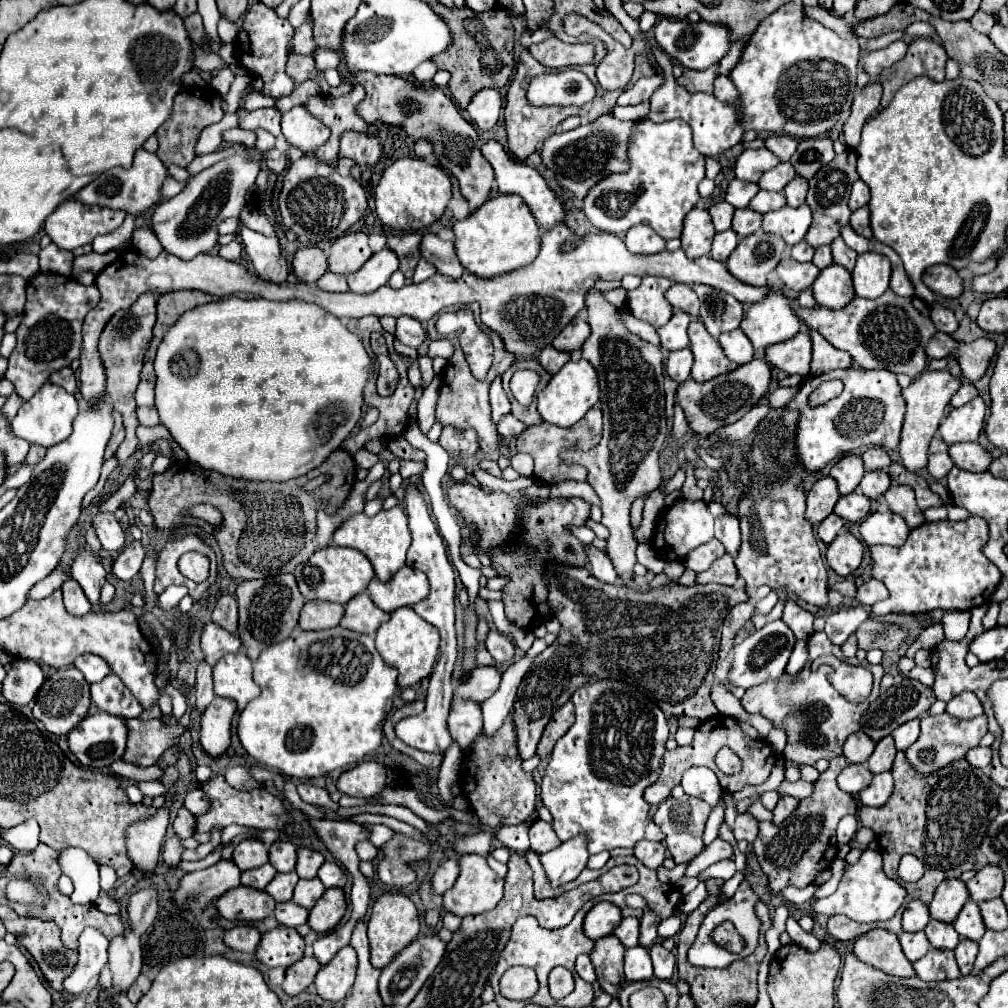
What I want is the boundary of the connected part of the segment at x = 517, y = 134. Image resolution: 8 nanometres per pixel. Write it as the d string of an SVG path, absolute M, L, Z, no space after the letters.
M522 52L520 54L520 60L518 60L518 66L516 66L516 76L514 80L510 82L508 86L508 94L506 94L506 108L504 108L504 120L506 120L506 134L508 134L508 148L516 154L518 160L526 160L532 152L538 150L538 144L544 142L550 134L554 134L556 126L568 118L568 116L578 116L580 114L580 108L578 106L566 106L566 108L560 108L560 106L548 106L548 108L536 108L536 106L530 106L528 100L526 100L526 88L532 80L532 76L536 74L544 74L548 70L547 67L542 66L530 52Z

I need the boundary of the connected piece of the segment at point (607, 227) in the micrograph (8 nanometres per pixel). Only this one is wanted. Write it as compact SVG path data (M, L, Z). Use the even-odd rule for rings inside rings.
M642 118L634 122L628 140L628 170L620 174L608 174L600 182L596 182L582 200L582 212L586 214L586 218L594 228L616 236L626 234L626 230L632 228L634 224L648 224L664 240L680 238L684 216L700 200L698 184L702 178L704 178L704 156L692 144L692 128L684 120L668 120L656 124L650 118Z

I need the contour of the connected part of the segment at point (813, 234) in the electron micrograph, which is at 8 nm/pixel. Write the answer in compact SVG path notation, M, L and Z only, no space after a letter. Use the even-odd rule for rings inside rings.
M846 150L844 154L836 156L832 162L824 164L816 176L810 180L810 190L806 196L806 204L812 210L812 226L806 234L806 242L812 248L818 248L822 244L830 244L840 236L840 230L848 224L850 218L850 208L848 208L848 198L850 198L850 188L852 184L858 180L858 172L856 172L856 152L854 150Z

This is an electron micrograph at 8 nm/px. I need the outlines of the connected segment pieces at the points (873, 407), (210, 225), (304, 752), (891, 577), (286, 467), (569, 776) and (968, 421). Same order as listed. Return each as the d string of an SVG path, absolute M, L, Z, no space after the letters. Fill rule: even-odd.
M848 368L848 370L832 370L820 376L810 376L796 392L796 396L784 406L786 410L796 410L800 414L796 426L796 460L804 468L806 476L820 472L828 462L852 452L856 448L870 448L880 446L884 450L896 450L898 438L904 420L904 398L900 394L900 384L896 376L888 370L862 370L862 368ZM838 378L844 382L844 392L818 406L808 408L808 396L816 390L822 382Z
M238 154L230 156L200 174L196 174L190 184L174 198L164 200L152 212L152 232L160 240L168 254L182 260L192 260L198 254L210 252L218 246L218 224L226 218L238 218L242 206L246 204L246 192L254 184L262 164L262 154Z
M342 626L312 632L296 630L288 640L268 646L254 662L254 680L262 692L238 714L238 738L256 762L280 768L286 776L324 776L380 748L382 724L387 708L392 708L398 688L397 677L397 670L384 664L374 648L374 640L366 634L356 634Z
M970 516L962 522L924 522L910 532L906 544L900 548L870 546L872 578L884 582L890 590L890 598L876 602L870 616L880 618L890 612L916 614L936 608L972 610L990 602L1002 574L982 552L982 539L988 538L986 521L980 516Z
M226 298L222 302L210 302L200 308L192 308L186 312L164 336L162 344L158 346L158 354L154 360L156 370L156 410L160 414L160 422L170 430L174 440L180 444L182 450L188 452L190 460L200 464L202 468L222 472L224 476L236 476L246 480L272 480L284 482L292 478L300 478L308 474L312 468L320 466L340 444L346 436L354 430L362 416L362 390L374 374L374 362L368 356L364 344L356 334L352 334L340 318L328 314L318 304L300 302L300 300L286 300L286 302L272 302L266 298L254 300L240 300L240 298Z
M590 678L584 686L580 686L574 694L572 694L572 702L574 702L574 708L576 708L576 720L572 724L572 728L556 742L554 750L552 750L552 756L550 756L550 762L546 766L546 772L544 772L544 778L542 778L542 802L544 806L550 810L552 818L554 818L554 830L558 834L560 840L570 840L574 836L584 836L586 842L588 842L588 852L602 852L602 850L612 850L612 848L618 848L618 846L624 846L624 848L634 848L634 844L638 840L664 840L664 834L660 832L660 828L656 828L656 824L650 820L650 804L644 800L644 790L654 784L660 776L660 768L662 768L662 756L664 756L664 744L668 740L668 724L666 724L666 716L664 712L652 702L648 700L644 694L634 694L632 688L628 688L626 682L620 682L620 680L608 680L608 678Z
M980 396L960 408L954 408L940 424L940 434L944 442L948 446L956 442L976 442L984 426L984 416L986 406Z

